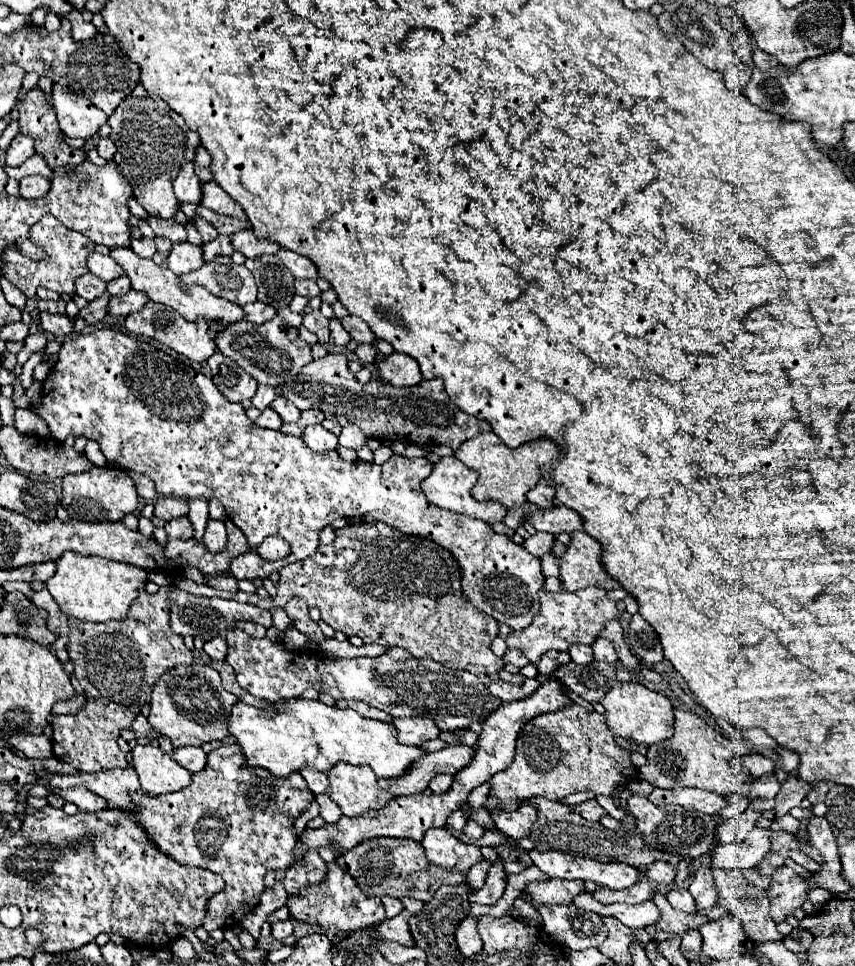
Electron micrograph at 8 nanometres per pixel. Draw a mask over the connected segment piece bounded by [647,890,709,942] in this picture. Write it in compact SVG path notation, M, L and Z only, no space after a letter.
M655 892L653 902L657 904L657 908L661 910L661 920L657 924L653 924L651 928L647 928L649 936L655 942L663 942L663 940L671 940L673 936L681 936L689 930L699 930L705 922L709 922L707 916L701 914L687 914L681 910L671 908L671 904L665 900L663 892Z

